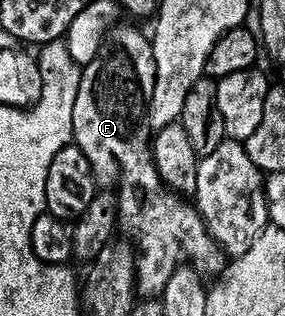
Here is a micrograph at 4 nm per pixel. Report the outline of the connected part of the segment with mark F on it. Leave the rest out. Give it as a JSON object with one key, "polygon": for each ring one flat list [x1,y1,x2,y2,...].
{"polygon":[[118,25,112,27,112,29,105,34,105,38,101,41,101,48,98,49,97,54,94,55,91,62,84,64,83,70,80,72,77,81,75,109,73,110,73,143,83,153,83,157,87,157,87,161,93,170,93,178,97,180,98,184,105,189,115,189,115,198,117,200,117,225,120,234,135,248,136,294,141,297,160,296,162,289,167,285,167,279,171,277,171,273,175,273,175,269,182,265,193,267,201,272,202,276,209,277,209,275,213,274,213,276,216,276,227,263,226,256,223,254,220,245,209,236,209,230,205,227,203,217,198,213,196,206,194,206,188,198,182,197,178,192,166,187,164,181,161,179,161,174,157,172,157,166,153,163,151,131,147,126,151,89,155,89,155,57,153,56,153,45,150,36,146,34,146,32,144,35,143,32,136,31,133,27]]}

